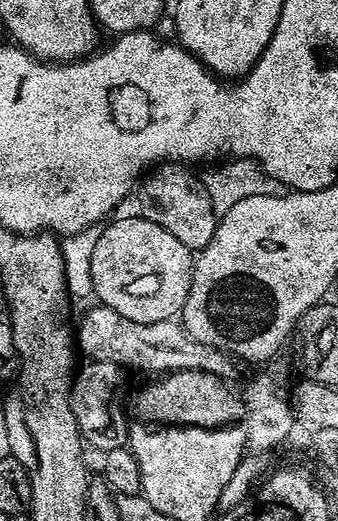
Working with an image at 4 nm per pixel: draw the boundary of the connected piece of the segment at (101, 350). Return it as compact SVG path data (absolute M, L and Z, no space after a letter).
M94 306L83 316L83 329L77 332L77 340L83 343L84 357L93 360L108 360L114 364L121 364L128 369L136 368L139 372L155 372L151 374L166 374L169 372L207 372L210 376L227 378L231 372L233 360L228 353L216 350L197 342L183 329L178 319L162 320L146 324L145 322L133 322L129 318L121 318L117 310L109 310L102 306Z

